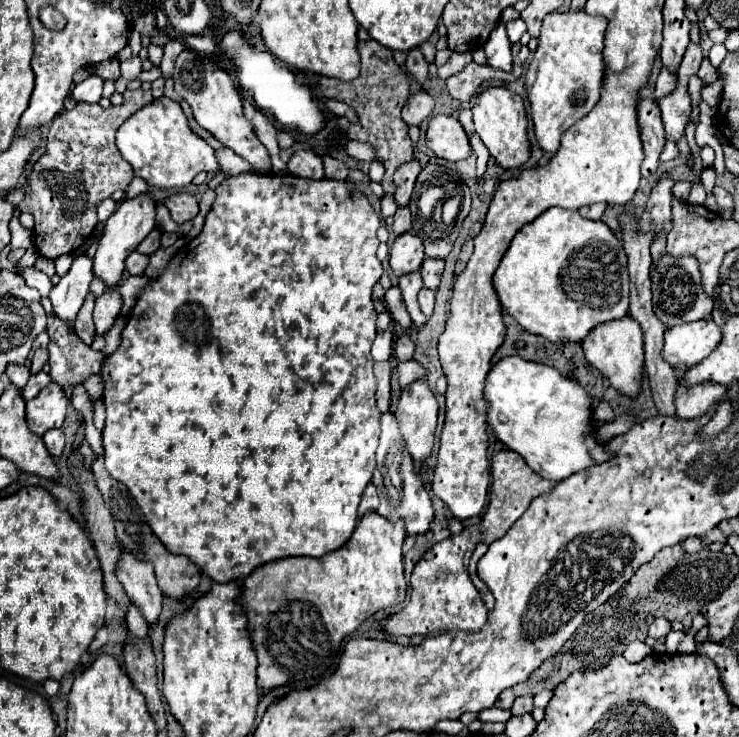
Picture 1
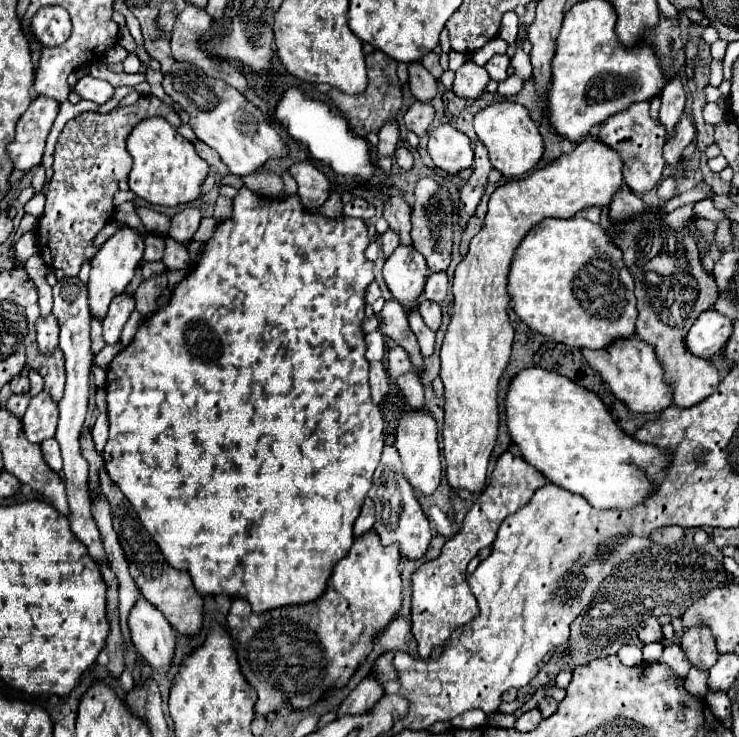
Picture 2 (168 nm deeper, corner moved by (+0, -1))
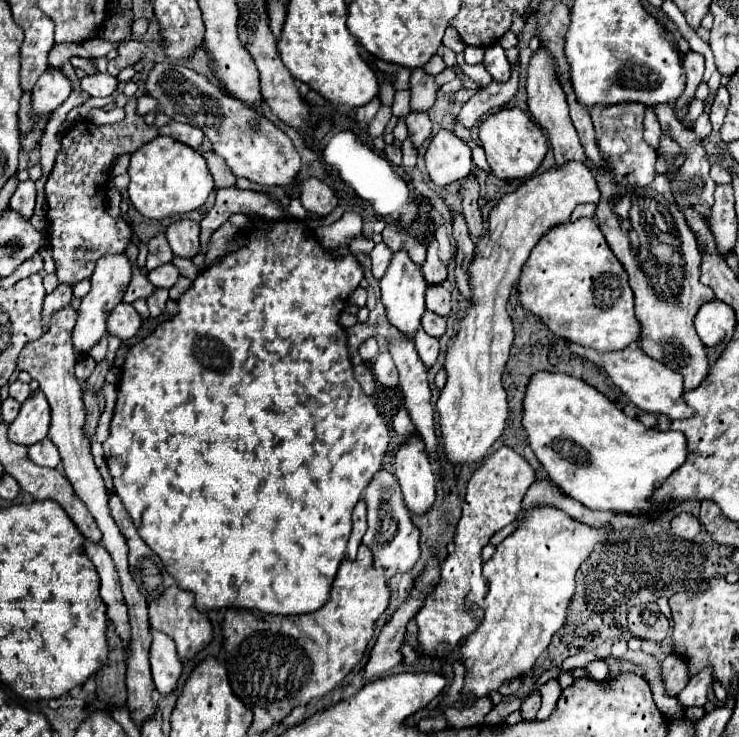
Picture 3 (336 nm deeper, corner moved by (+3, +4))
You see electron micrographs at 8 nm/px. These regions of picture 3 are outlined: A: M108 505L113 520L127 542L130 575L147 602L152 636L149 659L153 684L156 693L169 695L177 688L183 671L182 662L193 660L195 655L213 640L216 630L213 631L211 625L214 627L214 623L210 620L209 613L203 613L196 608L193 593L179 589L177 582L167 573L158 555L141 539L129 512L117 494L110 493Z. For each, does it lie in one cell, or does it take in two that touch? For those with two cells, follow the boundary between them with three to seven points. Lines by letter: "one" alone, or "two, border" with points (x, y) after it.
A: two, border (150, 629), (152, 628), (166, 634), (172, 640), (176, 654), (182, 661)

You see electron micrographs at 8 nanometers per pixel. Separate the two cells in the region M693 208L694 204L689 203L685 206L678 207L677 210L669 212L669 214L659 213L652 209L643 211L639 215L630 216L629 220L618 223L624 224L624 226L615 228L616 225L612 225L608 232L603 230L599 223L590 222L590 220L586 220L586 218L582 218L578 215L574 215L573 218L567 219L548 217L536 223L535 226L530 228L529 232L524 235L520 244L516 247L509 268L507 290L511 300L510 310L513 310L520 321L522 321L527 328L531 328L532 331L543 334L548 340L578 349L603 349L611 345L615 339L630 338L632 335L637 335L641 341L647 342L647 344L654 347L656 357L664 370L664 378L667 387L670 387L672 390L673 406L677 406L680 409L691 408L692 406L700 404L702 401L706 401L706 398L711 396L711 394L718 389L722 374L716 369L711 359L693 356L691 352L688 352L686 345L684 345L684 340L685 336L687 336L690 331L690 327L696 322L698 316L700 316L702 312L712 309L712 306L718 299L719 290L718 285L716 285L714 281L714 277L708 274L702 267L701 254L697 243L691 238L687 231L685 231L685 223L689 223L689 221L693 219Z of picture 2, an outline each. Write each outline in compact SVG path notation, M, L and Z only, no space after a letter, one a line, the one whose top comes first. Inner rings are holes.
M686 204L678 207L673 212L659 213L643 211L639 215L630 216L629 220L622 223L624 226L612 225L609 235L613 245L620 247L626 267L632 274L635 282L635 295L637 299L638 316L635 323L635 335L641 341L654 347L656 357L664 370L664 378L667 387L672 390L672 405L680 409L691 408L706 401L718 389L722 374L716 369L711 359L693 356L684 345L685 336L690 331L692 324L702 312L712 309L719 296L718 285L714 277L708 274L702 267L701 254L697 243L685 231L685 223L693 219L694 204Z
M578 215L567 219L548 217L536 223L533 228L530 228L529 232L524 235L524 238L522 238L520 244L516 247L507 276L507 290L511 300L510 310L516 313L517 317L527 328L543 334L548 340L566 344L573 348L591 348L596 350L606 348L615 339L630 338L632 335L635 335L635 323L639 313L635 295L635 282L632 274L625 265L623 253L621 253L620 247L613 245L609 231L603 230L599 223L590 222L590 220L586 220L586 218Z

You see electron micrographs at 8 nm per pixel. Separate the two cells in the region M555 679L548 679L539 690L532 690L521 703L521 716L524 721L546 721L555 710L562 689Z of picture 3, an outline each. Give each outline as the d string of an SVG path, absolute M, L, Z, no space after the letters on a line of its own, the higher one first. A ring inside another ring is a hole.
M548 679L545 684L540 685L538 691L541 694L542 702L535 716L536 721L546 721L555 710L562 694L562 689L559 686L555 679Z
M532 690L531 693L526 695L525 699L523 699L523 703L521 703L521 716L523 716L524 721L534 721L537 710L542 702L541 694L539 694L538 690Z

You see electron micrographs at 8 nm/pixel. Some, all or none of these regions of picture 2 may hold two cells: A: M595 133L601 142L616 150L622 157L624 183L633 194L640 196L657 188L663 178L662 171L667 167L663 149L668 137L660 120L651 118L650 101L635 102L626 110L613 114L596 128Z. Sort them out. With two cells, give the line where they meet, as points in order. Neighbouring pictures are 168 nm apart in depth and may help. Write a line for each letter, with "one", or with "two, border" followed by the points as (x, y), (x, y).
A: one

